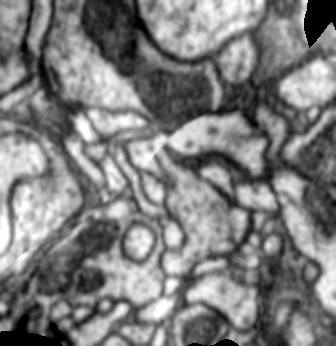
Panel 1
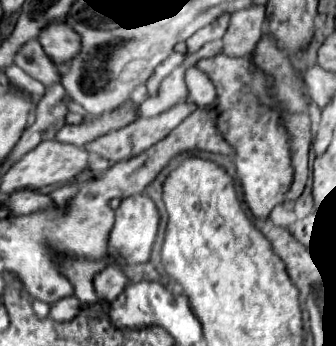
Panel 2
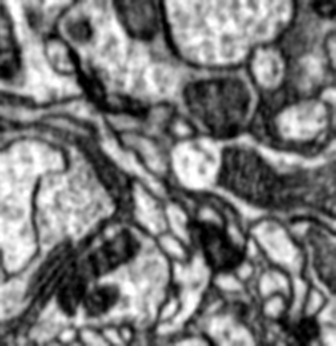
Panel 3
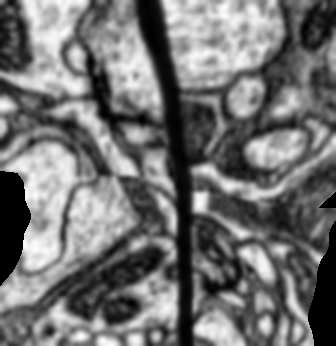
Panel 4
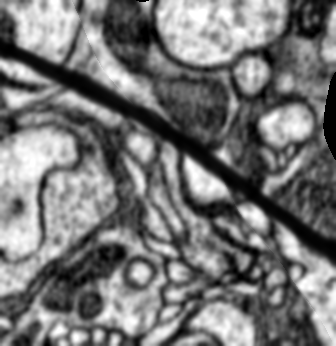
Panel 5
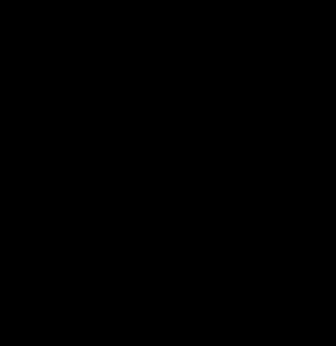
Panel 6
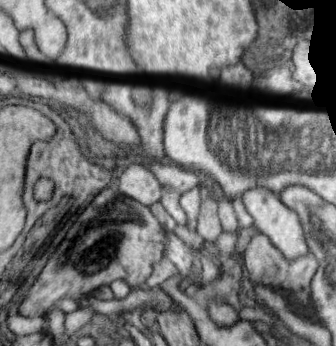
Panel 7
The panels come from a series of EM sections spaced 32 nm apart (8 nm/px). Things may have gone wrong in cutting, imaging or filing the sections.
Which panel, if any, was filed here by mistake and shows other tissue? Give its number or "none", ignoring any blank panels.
2

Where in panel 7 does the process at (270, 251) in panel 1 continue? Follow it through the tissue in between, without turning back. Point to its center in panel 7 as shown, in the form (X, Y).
(266, 263)

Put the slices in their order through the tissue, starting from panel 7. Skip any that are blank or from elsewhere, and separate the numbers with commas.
7, 3, 4, 5, 1

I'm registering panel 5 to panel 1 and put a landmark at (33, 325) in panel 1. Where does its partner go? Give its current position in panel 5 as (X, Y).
(29, 340)

